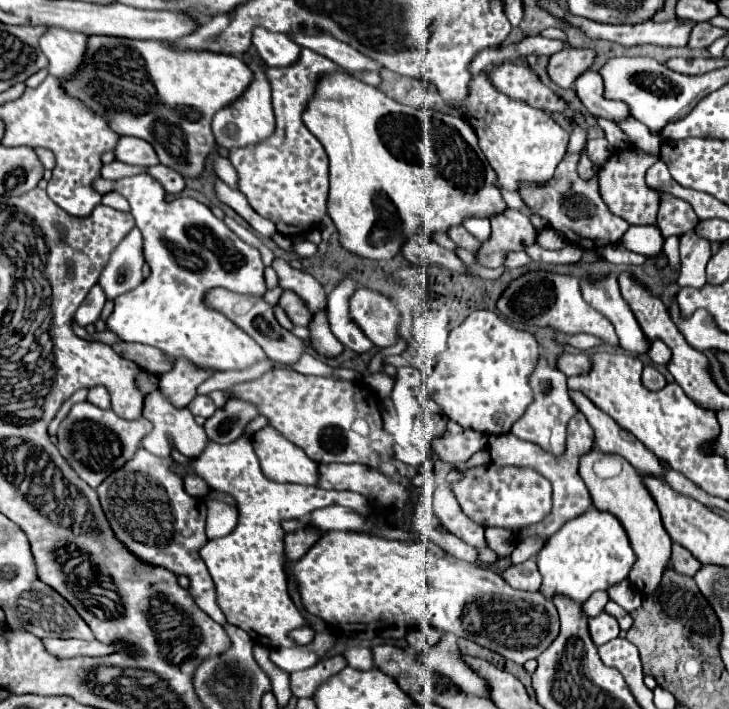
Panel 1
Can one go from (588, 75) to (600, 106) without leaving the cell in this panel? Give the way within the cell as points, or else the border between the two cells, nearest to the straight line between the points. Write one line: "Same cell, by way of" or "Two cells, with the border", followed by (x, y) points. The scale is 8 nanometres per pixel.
Same cell, by way of (588, 91)

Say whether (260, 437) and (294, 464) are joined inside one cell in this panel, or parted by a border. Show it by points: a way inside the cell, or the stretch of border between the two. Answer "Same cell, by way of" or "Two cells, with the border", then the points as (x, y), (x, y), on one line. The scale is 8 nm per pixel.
Same cell, by way of (288, 453)

